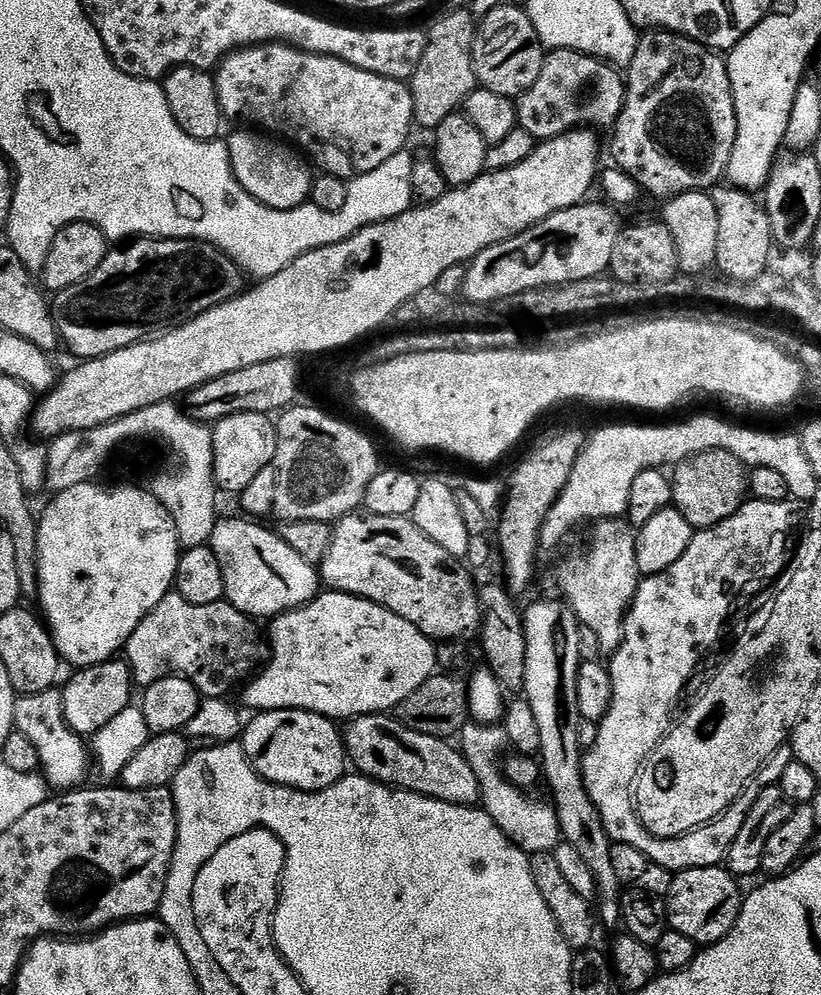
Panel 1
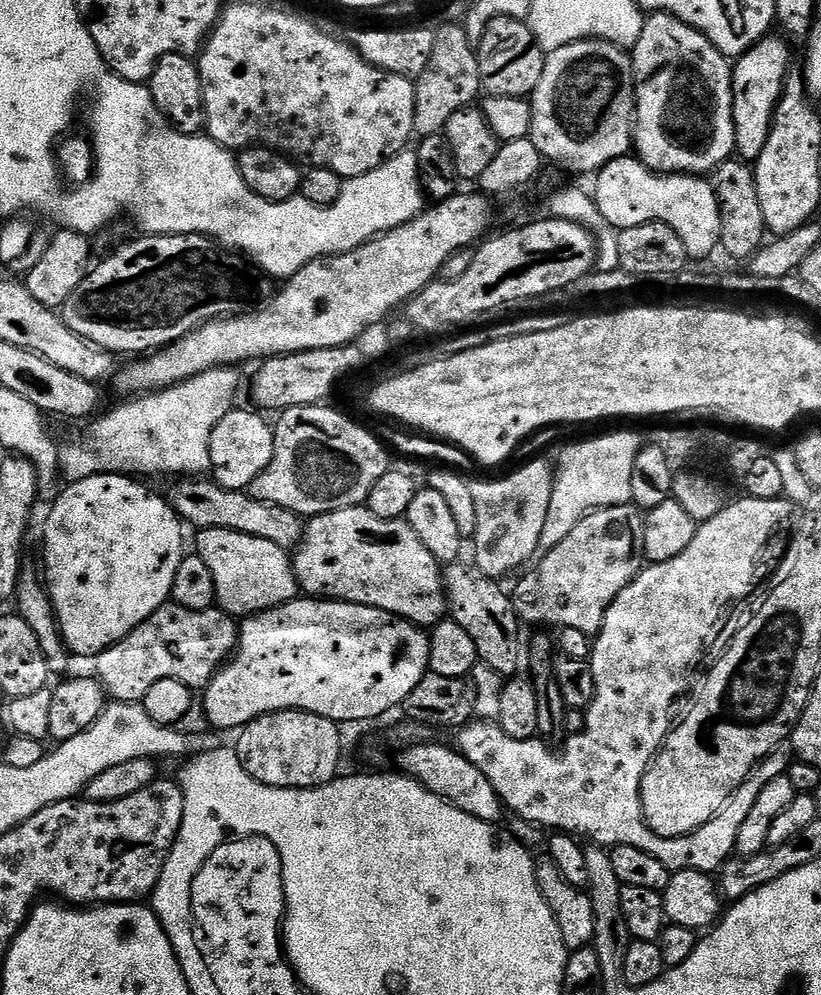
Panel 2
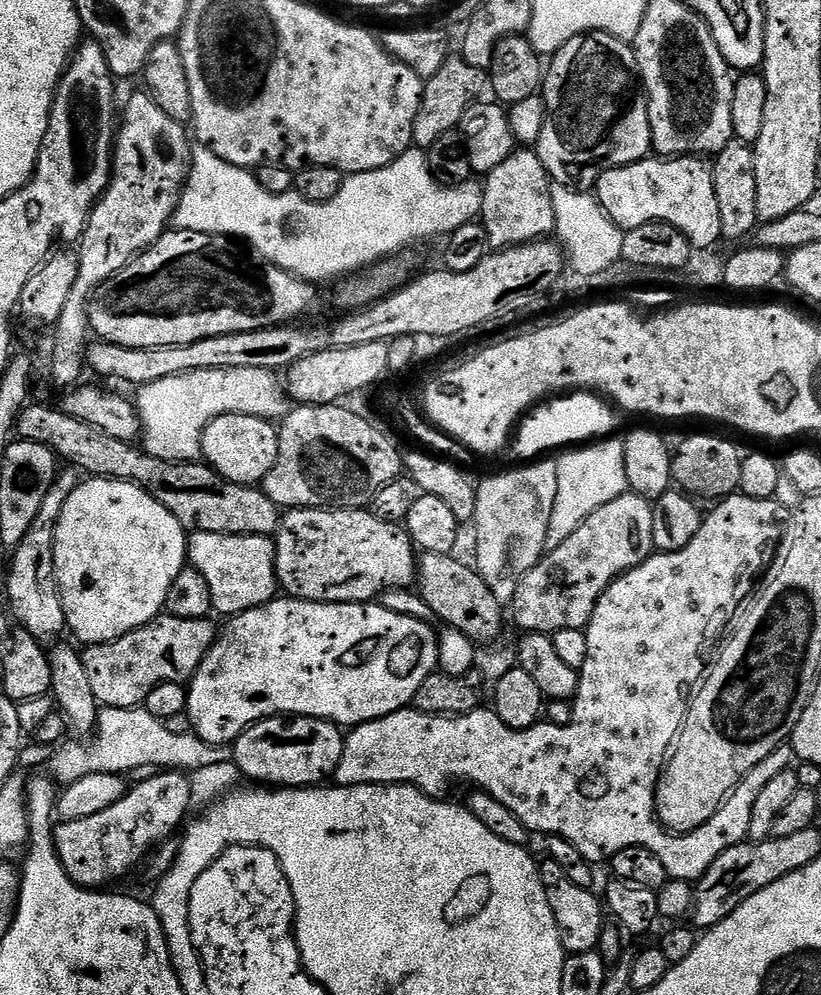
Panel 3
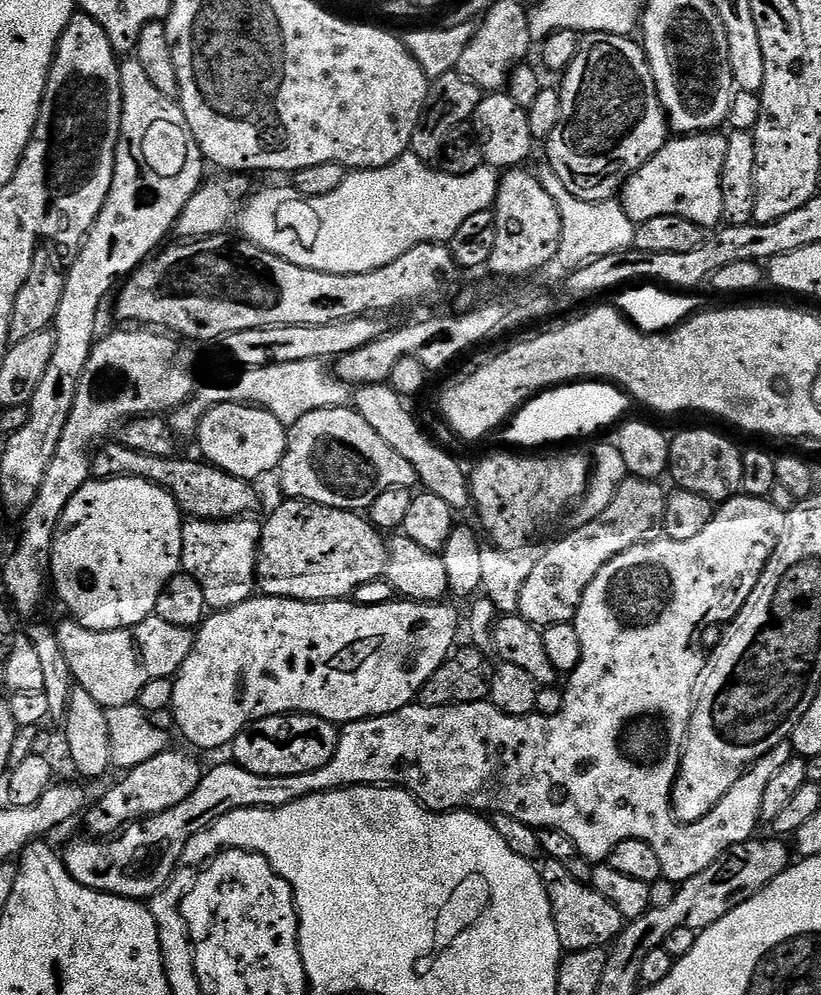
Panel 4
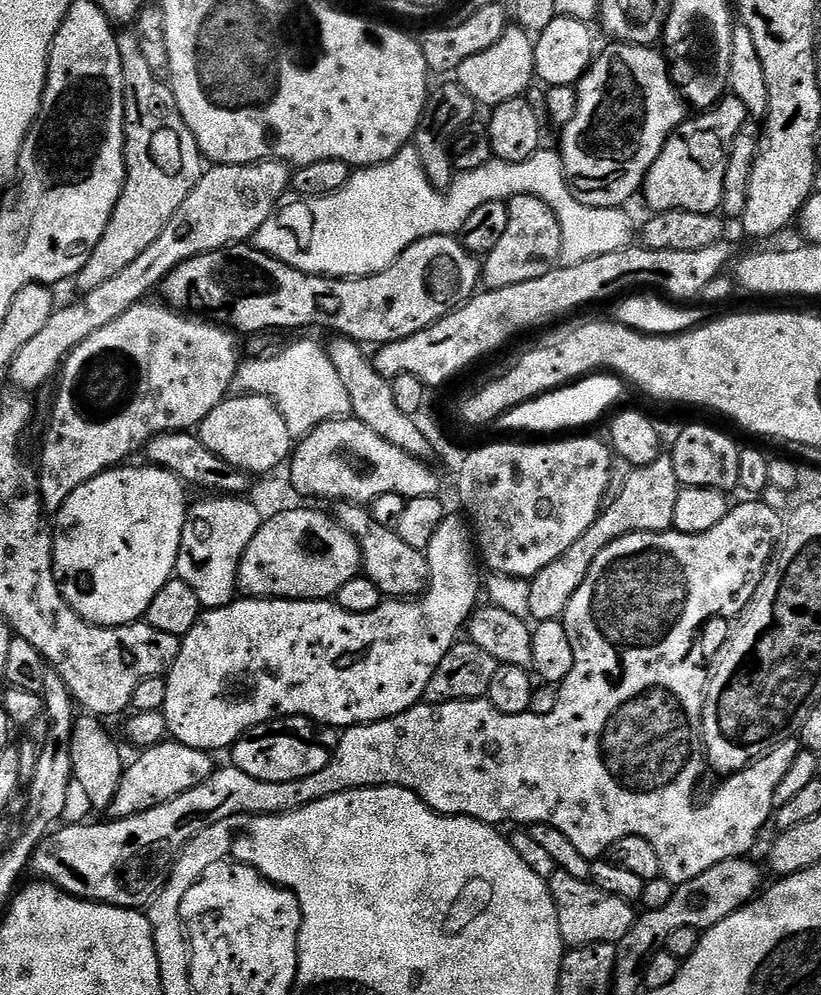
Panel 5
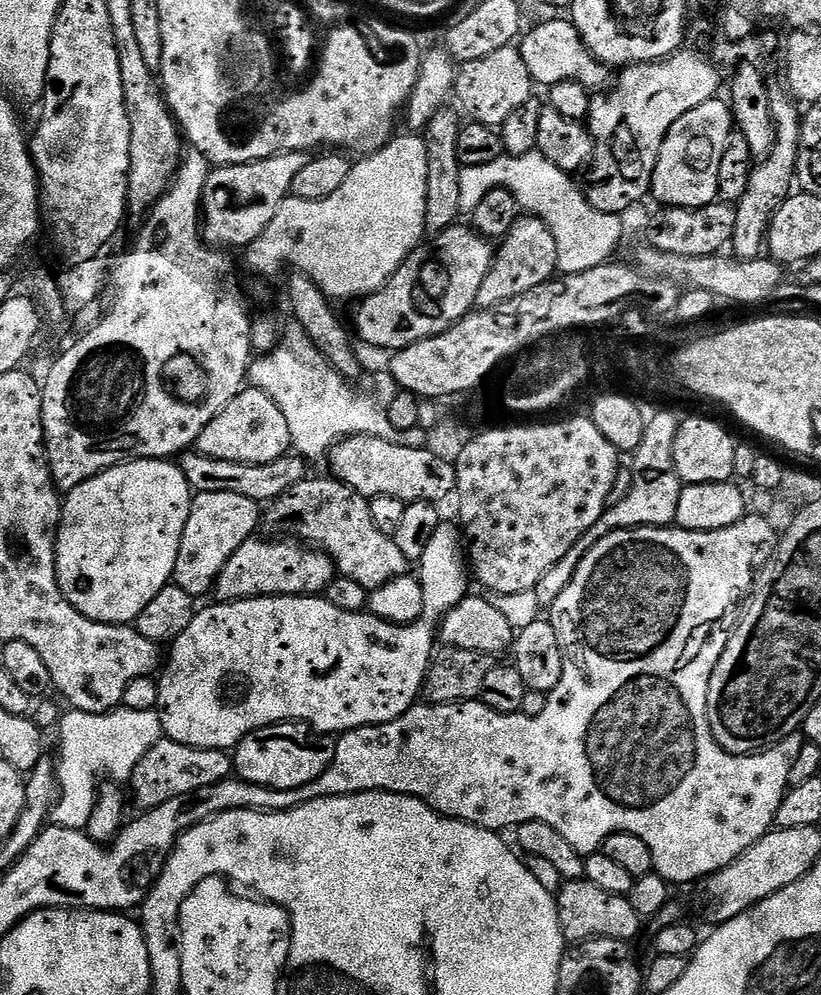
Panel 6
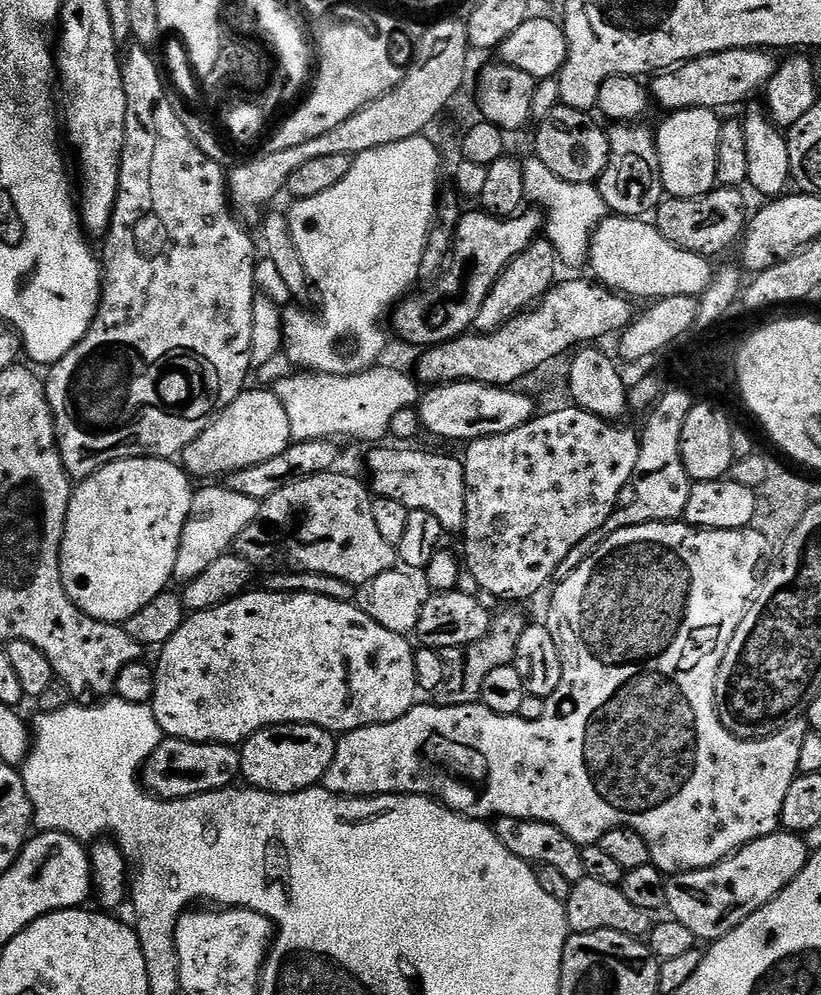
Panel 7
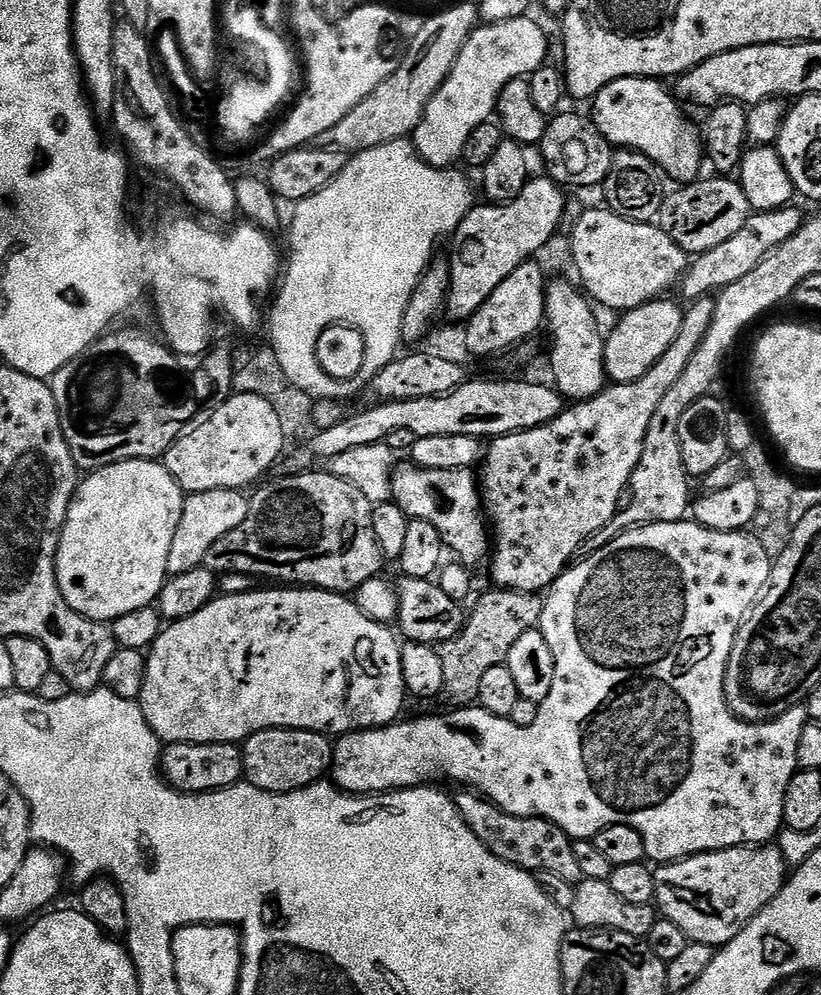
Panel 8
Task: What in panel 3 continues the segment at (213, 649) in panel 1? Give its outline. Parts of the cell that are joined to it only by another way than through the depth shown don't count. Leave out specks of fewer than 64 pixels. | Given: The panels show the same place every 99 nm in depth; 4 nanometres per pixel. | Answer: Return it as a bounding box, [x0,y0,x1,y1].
[82,614,218,708]

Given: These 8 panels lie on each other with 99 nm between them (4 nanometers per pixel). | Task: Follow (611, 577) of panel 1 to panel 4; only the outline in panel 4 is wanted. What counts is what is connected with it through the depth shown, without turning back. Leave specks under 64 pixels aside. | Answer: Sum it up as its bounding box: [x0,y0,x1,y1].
[520,478,666,630]

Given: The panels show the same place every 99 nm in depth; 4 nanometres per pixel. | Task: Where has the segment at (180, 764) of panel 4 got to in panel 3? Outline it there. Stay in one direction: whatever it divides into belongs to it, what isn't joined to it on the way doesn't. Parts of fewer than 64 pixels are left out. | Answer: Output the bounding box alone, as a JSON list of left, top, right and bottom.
[55,770,194,890]

